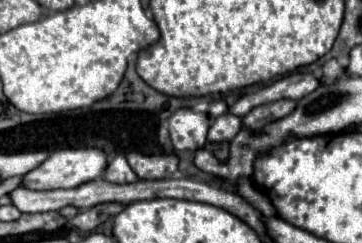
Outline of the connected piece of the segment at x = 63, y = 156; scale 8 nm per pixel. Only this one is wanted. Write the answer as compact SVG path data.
M69 148L51 152L45 162L23 174L23 188L55 190L75 188L103 174L107 156L97 148Z

